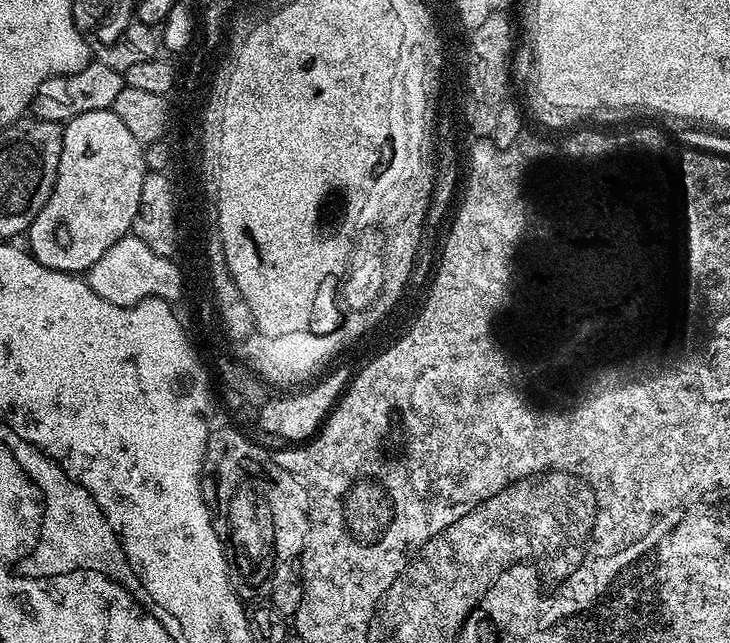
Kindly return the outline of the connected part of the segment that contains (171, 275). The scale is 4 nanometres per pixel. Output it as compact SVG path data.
M135 234L123 236L114 242L114 246L110 246L110 250L106 250L106 254L102 254L102 258L98 258L98 262L88 269L86 279L94 294L123 308L133 308L135 304L152 297L178 298L183 290L182 278L174 260L154 254L154 250L150 250L150 246L146 246L146 242Z

